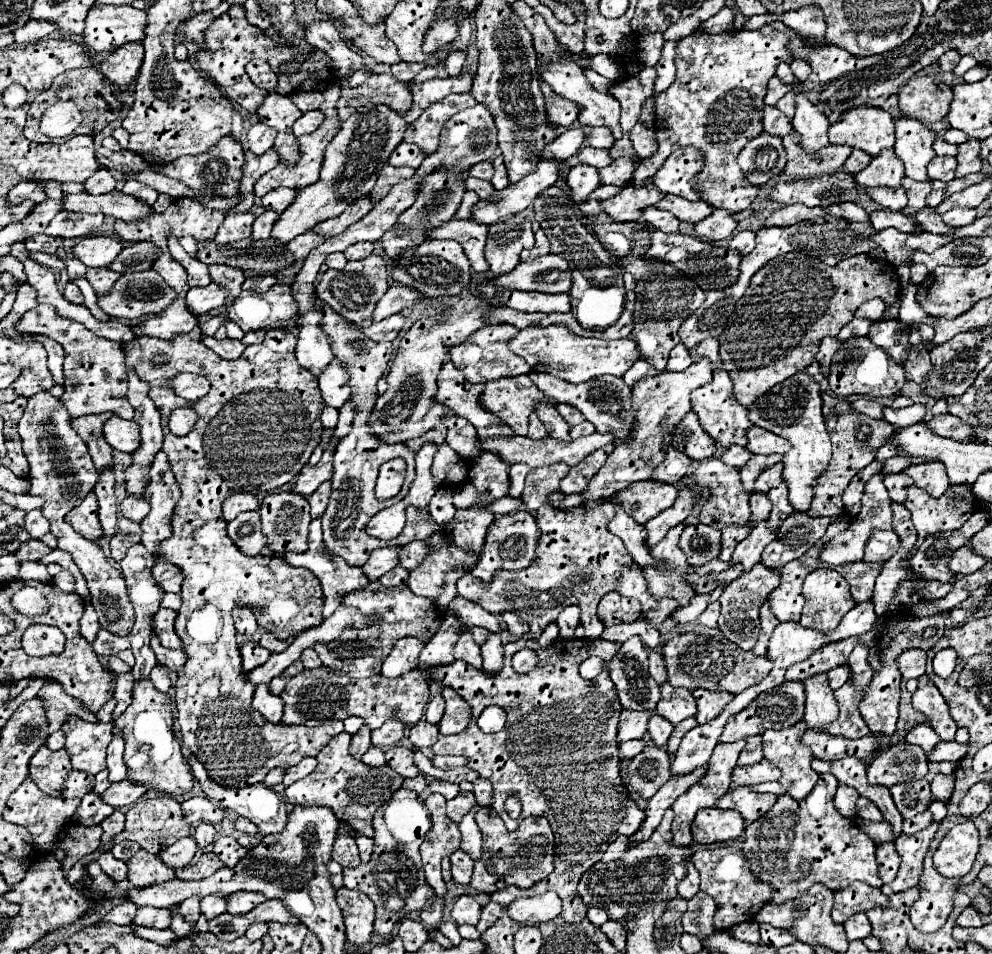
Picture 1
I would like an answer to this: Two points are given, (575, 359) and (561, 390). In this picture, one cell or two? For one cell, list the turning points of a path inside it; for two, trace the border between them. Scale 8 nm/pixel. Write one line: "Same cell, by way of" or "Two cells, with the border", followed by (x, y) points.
Two cells, with the border (531, 371), (548, 373), (572, 384), (581, 384), (603, 375), (622, 377)

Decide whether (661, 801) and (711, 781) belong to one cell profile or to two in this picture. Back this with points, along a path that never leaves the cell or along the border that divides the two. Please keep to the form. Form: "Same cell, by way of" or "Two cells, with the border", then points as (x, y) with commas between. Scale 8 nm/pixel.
Two cells, with the border (671, 809), (676, 798), (700, 780), (706, 771), (707, 765)

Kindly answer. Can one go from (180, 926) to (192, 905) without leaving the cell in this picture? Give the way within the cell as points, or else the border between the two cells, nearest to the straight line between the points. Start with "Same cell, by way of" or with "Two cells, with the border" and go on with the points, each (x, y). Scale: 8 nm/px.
Two cells, with the border (180, 905), (180, 912), (182, 913), (182, 916), (185, 916), (190, 922), (195, 923)

